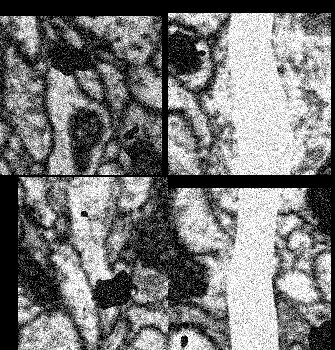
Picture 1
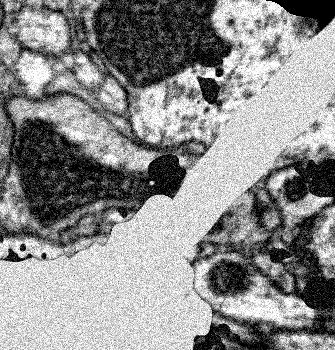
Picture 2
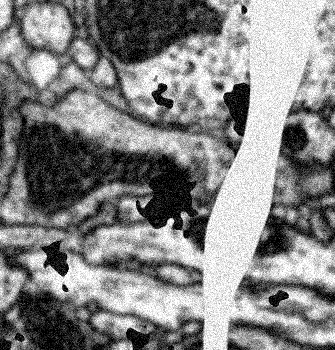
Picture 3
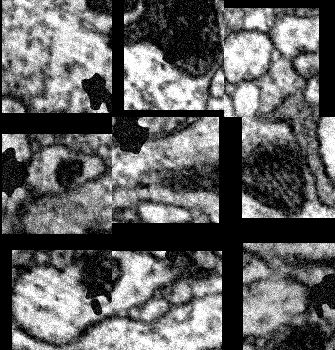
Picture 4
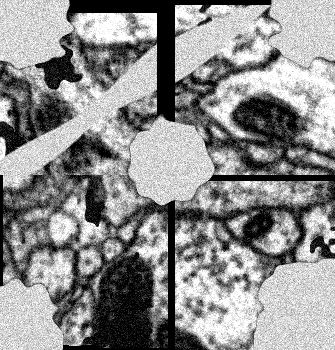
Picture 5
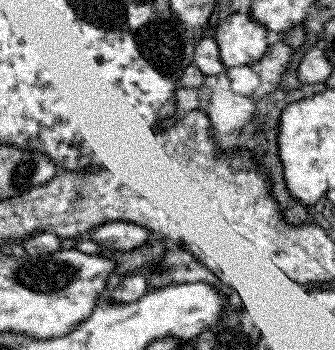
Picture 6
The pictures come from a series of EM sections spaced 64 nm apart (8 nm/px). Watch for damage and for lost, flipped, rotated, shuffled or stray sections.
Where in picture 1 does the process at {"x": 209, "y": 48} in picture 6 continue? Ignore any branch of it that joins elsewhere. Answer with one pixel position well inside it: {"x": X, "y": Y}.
{"x": 296, "y": 242}

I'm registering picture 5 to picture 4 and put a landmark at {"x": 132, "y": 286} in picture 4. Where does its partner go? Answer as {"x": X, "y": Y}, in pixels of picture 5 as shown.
{"x": 226, "y": 93}

